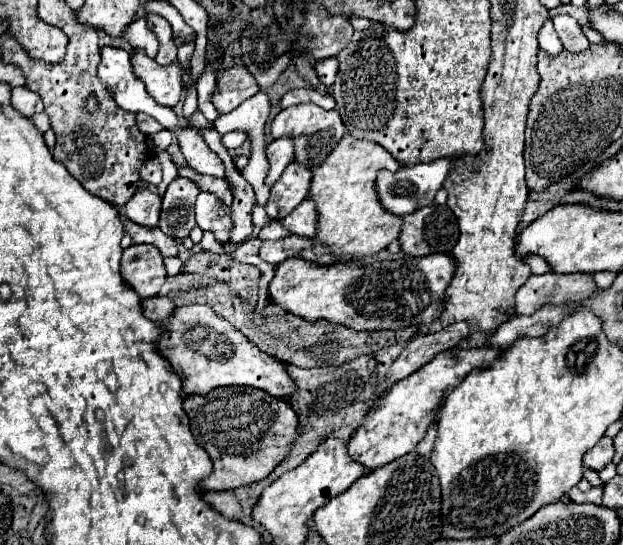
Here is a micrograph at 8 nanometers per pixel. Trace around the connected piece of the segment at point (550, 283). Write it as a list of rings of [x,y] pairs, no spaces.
[[[543,274],[529,280],[515,294],[515,312],[533,314],[541,304],[561,304],[565,300],[581,300],[589,292],[599,290],[589,274]]]

